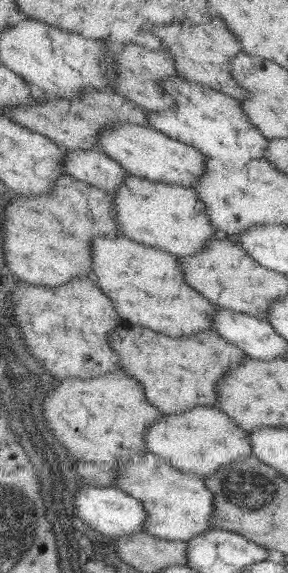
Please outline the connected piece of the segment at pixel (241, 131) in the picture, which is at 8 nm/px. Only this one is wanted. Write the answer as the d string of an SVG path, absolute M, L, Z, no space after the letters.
M173 77L171 82L163 80L161 89L176 103L176 107L167 107L159 112L148 111L148 120L151 127L167 137L193 146L209 158L213 155L231 155L233 159L235 155L237 159L243 159L243 163L251 163L251 159L261 160L263 147L268 149L269 139L247 117L238 98Z

